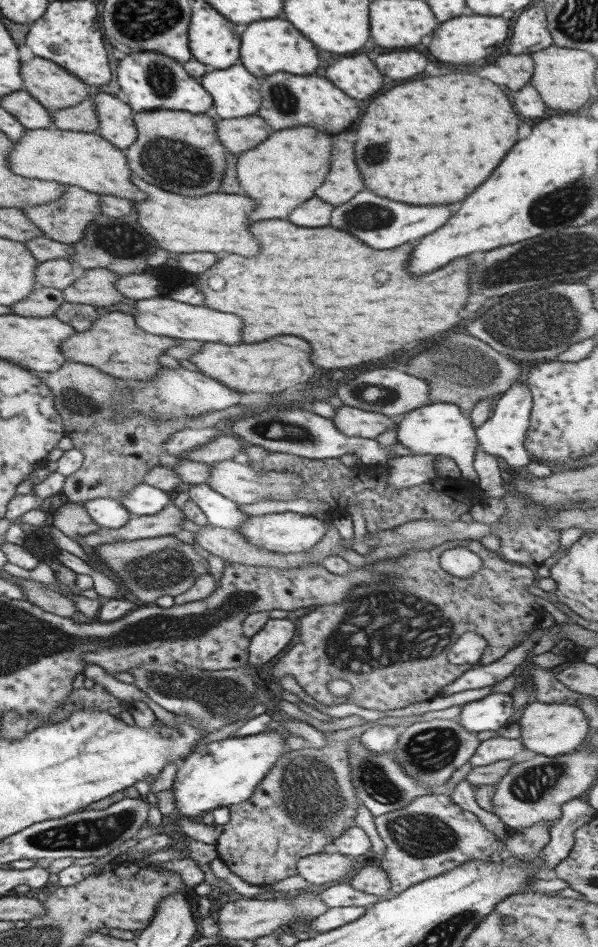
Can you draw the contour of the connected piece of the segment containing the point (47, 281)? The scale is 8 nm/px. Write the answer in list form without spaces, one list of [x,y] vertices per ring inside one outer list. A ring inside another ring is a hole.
[[[65,259],[39,262],[35,265],[35,285],[37,287],[61,290],[77,279],[77,268]]]

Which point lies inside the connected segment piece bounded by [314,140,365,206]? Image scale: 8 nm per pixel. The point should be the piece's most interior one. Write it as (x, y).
(342, 182)

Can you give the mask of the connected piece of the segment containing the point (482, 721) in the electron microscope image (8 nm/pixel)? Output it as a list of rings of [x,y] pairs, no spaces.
[[[489,693],[479,700],[461,705],[459,726],[467,732],[483,732],[497,730],[505,726],[507,718],[513,714],[511,695],[505,693]]]

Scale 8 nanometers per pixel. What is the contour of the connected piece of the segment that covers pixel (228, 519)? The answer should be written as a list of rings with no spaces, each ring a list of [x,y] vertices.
[[[204,483],[197,485],[189,485],[189,488],[187,488],[186,492],[187,501],[193,502],[203,512],[203,515],[205,516],[207,523],[210,526],[217,526],[218,528],[227,528],[228,530],[236,531],[236,528],[240,526],[241,522],[244,522],[247,517],[251,517],[239,512],[239,510],[237,510],[237,504],[231,502],[231,500],[228,500],[223,496],[217,495],[214,491],[211,491]]]

